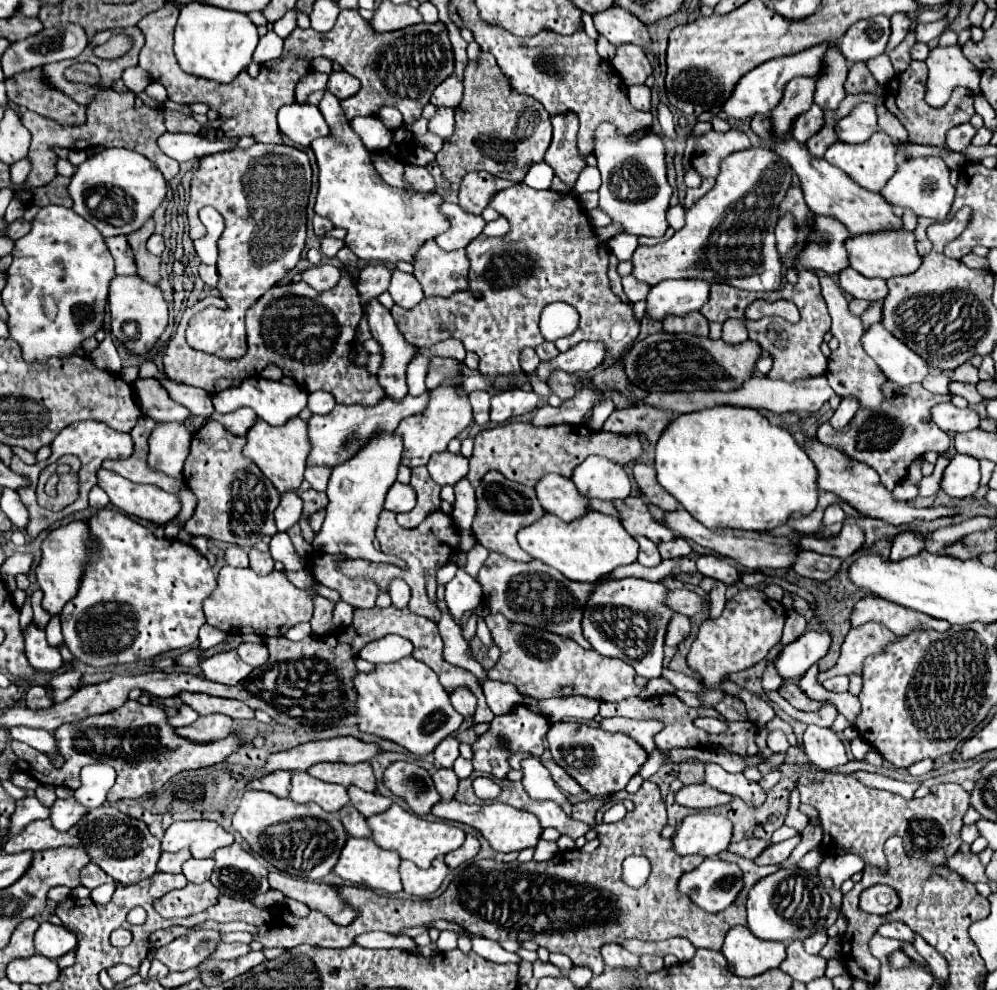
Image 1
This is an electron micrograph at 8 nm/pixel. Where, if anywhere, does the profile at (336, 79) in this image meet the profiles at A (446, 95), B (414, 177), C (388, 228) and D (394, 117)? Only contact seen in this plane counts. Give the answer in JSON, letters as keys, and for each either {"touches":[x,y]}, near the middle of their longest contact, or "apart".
{"A":"apart","B":"apart","C":{"touches":[334,95]},"D":"apart"}

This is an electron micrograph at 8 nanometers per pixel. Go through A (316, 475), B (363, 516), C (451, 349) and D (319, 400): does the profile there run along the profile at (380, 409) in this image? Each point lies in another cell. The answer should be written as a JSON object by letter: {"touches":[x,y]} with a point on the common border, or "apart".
{"A":{"touches":[319,465]},"B":{"touches":[363,447]},"C":"apart","D":{"touches":[324,413]}}

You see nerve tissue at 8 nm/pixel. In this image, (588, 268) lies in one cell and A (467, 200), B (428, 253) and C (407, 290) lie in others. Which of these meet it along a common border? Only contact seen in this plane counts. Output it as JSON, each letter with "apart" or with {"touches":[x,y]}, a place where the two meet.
{"A":{"touches":[498,191]},"B":{"touches":[460,289]},"C":{"touches":[408,308]}}

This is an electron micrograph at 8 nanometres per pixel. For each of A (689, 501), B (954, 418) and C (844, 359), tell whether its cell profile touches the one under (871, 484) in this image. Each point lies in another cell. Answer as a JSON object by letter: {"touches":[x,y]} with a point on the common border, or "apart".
{"A":{"touches":[813,463]},"B":"apart","C":"apart"}

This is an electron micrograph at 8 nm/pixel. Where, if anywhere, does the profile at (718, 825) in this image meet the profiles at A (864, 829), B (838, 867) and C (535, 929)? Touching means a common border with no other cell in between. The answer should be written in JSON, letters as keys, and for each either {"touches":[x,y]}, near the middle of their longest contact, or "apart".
{"A":"apart","B":"apart","C":{"touches":[684,855]}}

